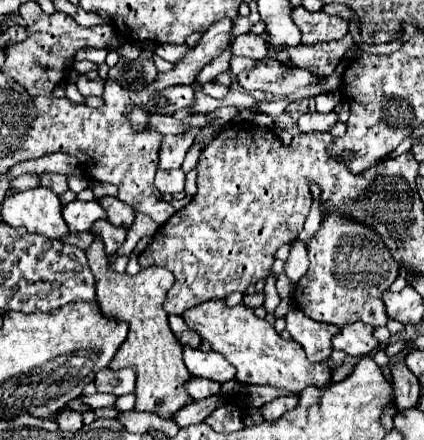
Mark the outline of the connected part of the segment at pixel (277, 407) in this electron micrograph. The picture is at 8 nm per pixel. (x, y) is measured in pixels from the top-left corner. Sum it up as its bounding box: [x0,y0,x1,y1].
[262,396,298,421]

